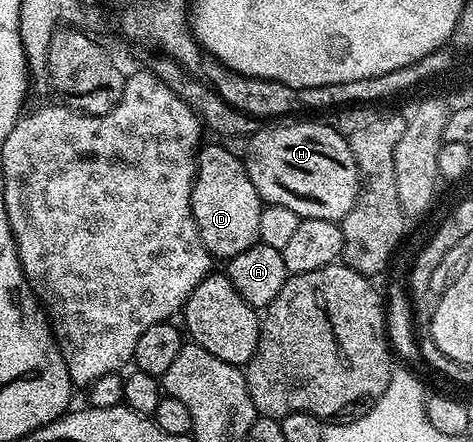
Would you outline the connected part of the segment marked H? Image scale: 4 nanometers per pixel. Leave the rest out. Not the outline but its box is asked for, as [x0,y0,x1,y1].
[243,121,360,222]

